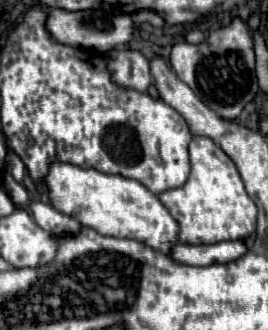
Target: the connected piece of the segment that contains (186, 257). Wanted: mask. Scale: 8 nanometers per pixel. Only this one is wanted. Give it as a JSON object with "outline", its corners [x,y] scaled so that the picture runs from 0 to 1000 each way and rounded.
{"outline":[[[851,730],[851,736],[799,736],[799,742],[694,742],[657,736],[634,779],[657,797],[709,797],[709,803],[791,803],[791,797],[858,797],[918,767],[918,742],[903,730]]]}

